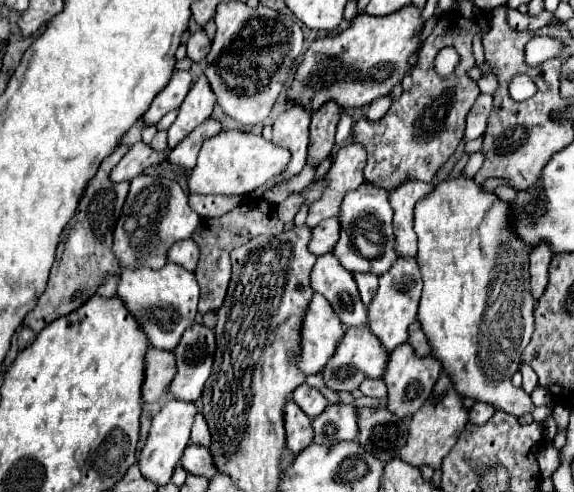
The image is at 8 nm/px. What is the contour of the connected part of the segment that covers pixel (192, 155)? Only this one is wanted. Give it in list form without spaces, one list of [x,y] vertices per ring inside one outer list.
[[[213,118],[205,120],[203,126],[197,126],[177,148],[171,150],[171,154],[169,154],[167,160],[169,160],[171,164],[175,164],[175,166],[185,168],[187,172],[193,170],[193,168],[195,168],[195,162],[197,162],[197,154],[199,154],[199,150],[201,150],[201,144],[203,144],[207,138],[215,136],[219,130],[221,130],[221,124],[219,124],[217,120],[213,120]]]

